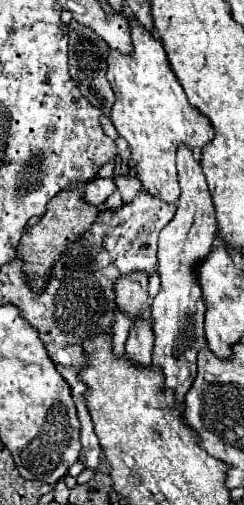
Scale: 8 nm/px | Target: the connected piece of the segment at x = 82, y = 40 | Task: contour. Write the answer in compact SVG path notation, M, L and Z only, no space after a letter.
M74 18L70 20L68 24L68 66L70 66L70 76L72 80L78 84L78 90L82 92L82 96L96 108L102 110L104 116L110 118L110 110L112 110L112 104L114 104L114 92L112 88L108 86L108 80L106 80L106 56L108 56L108 44L96 36L96 32L92 32L88 26L76 22Z

